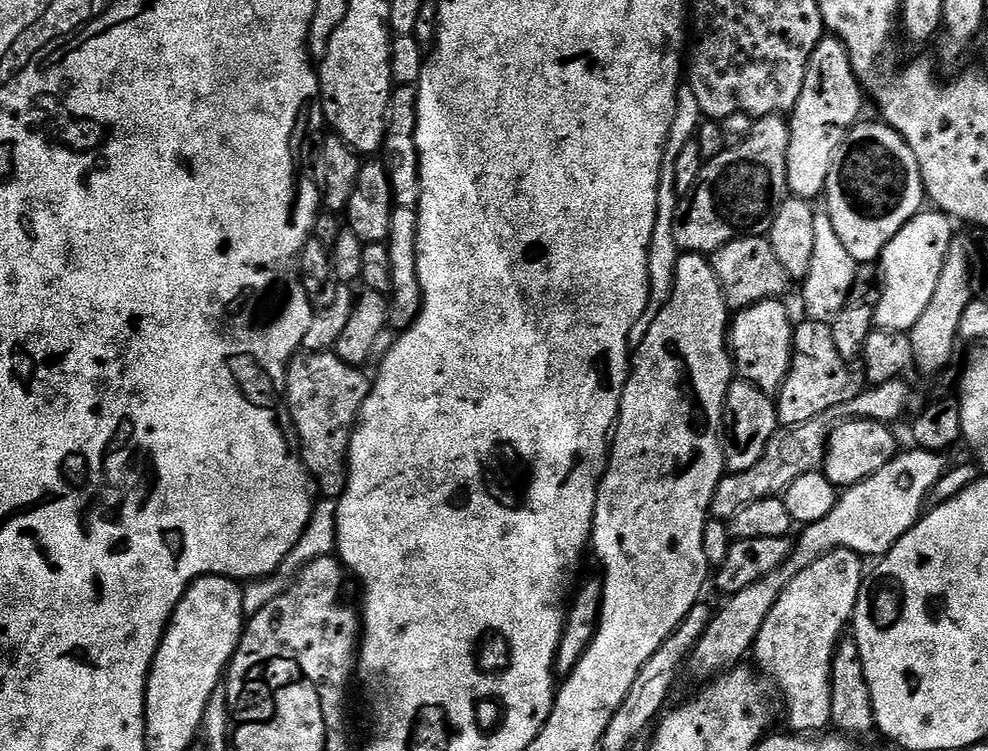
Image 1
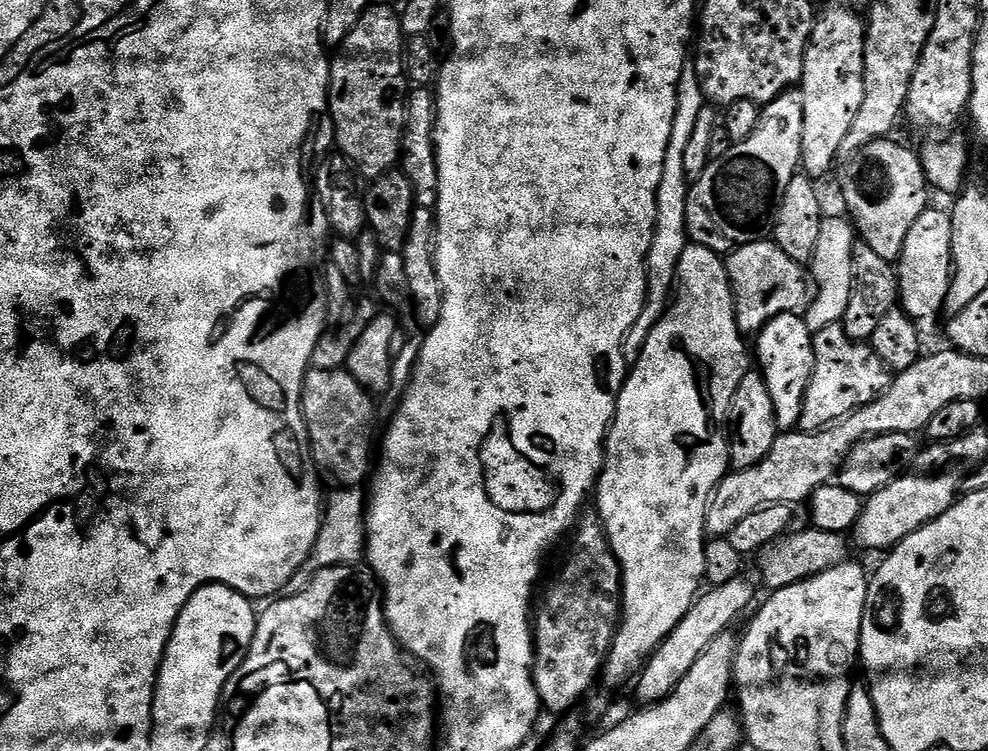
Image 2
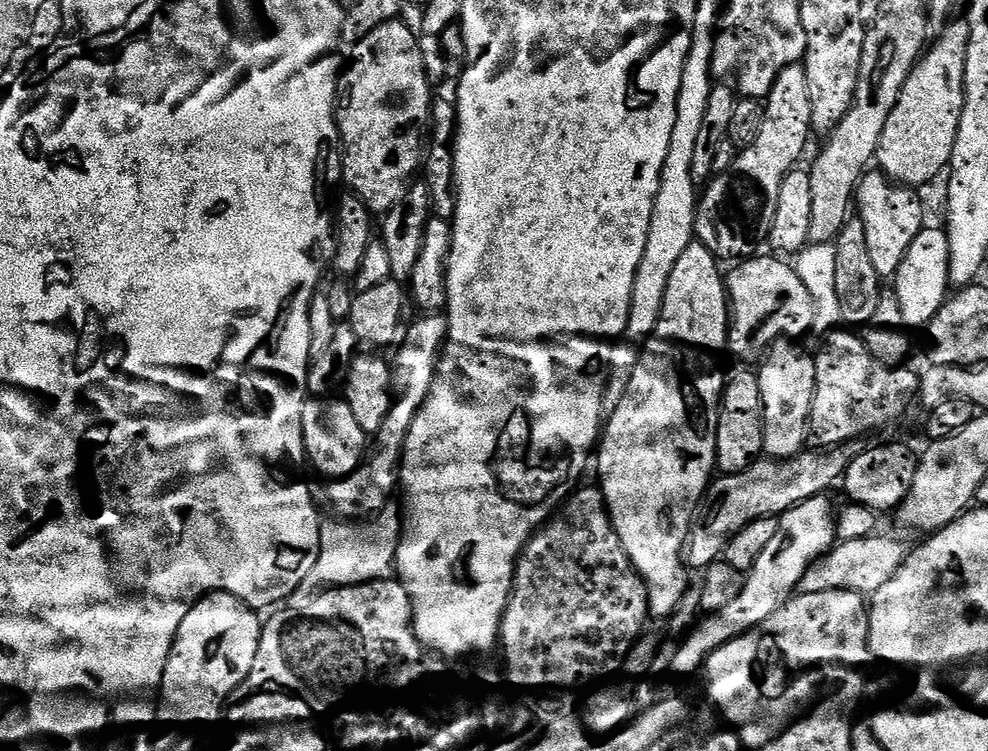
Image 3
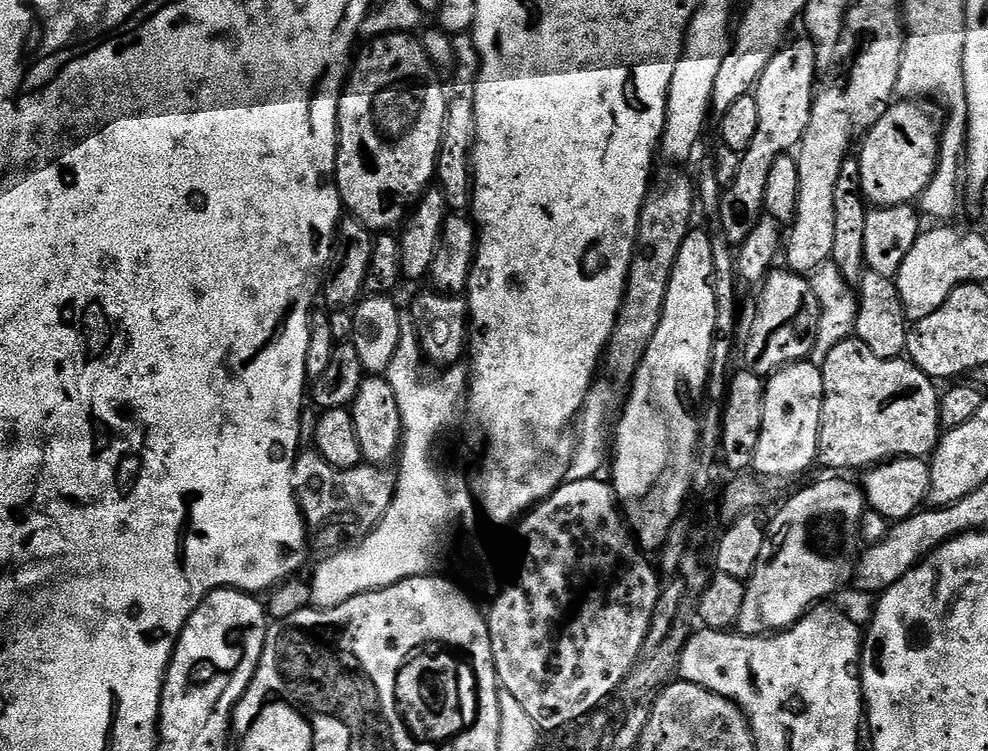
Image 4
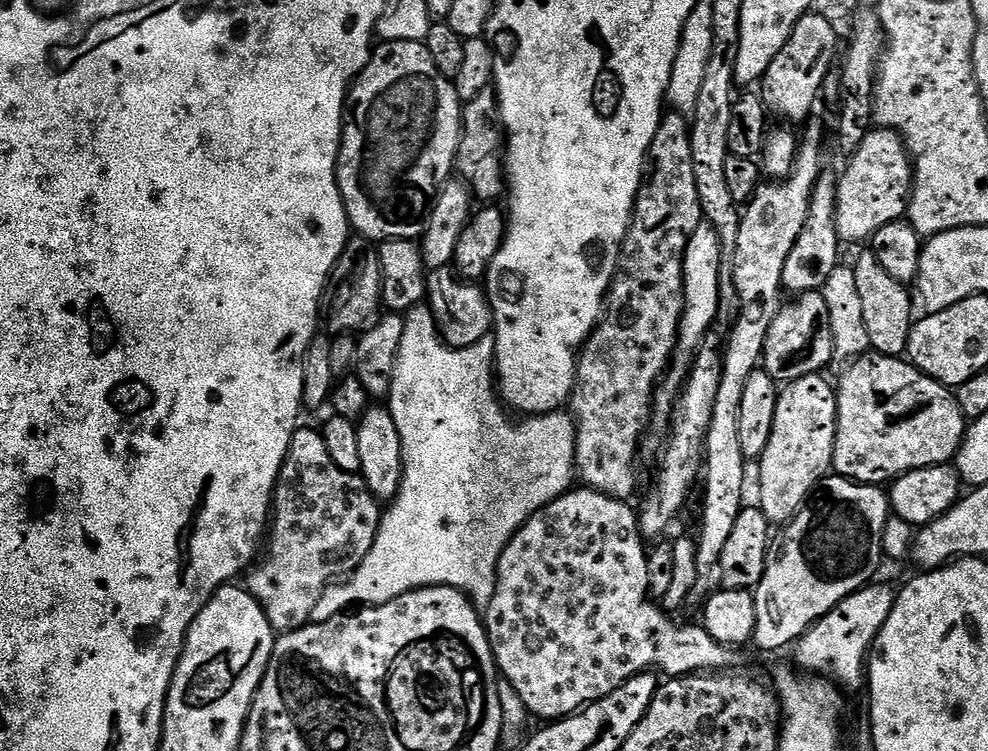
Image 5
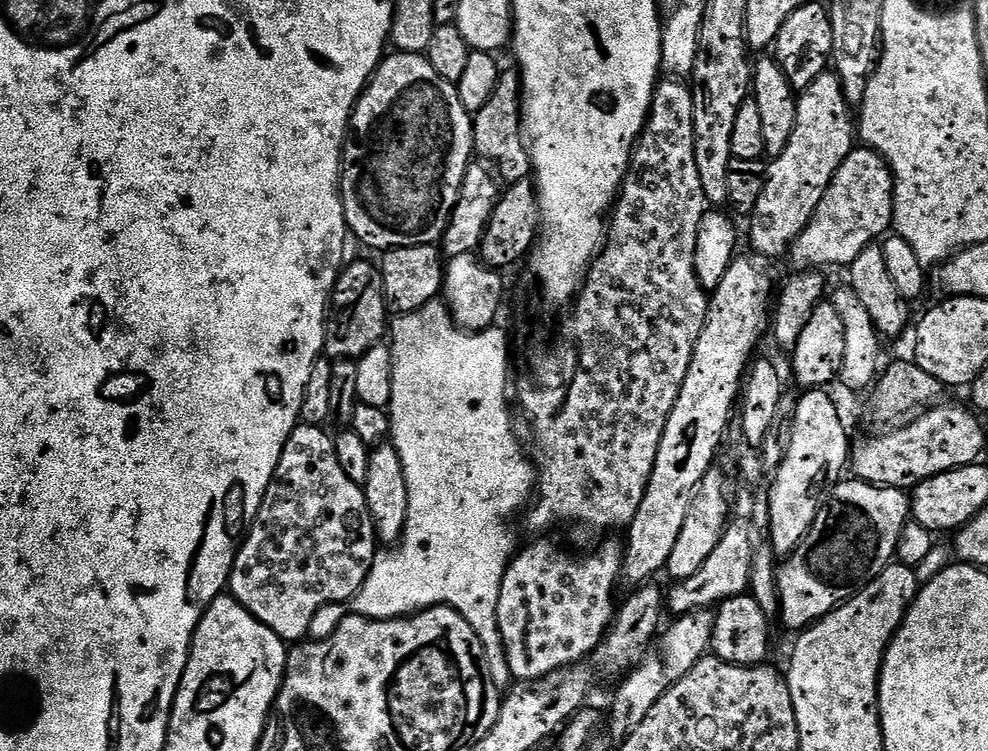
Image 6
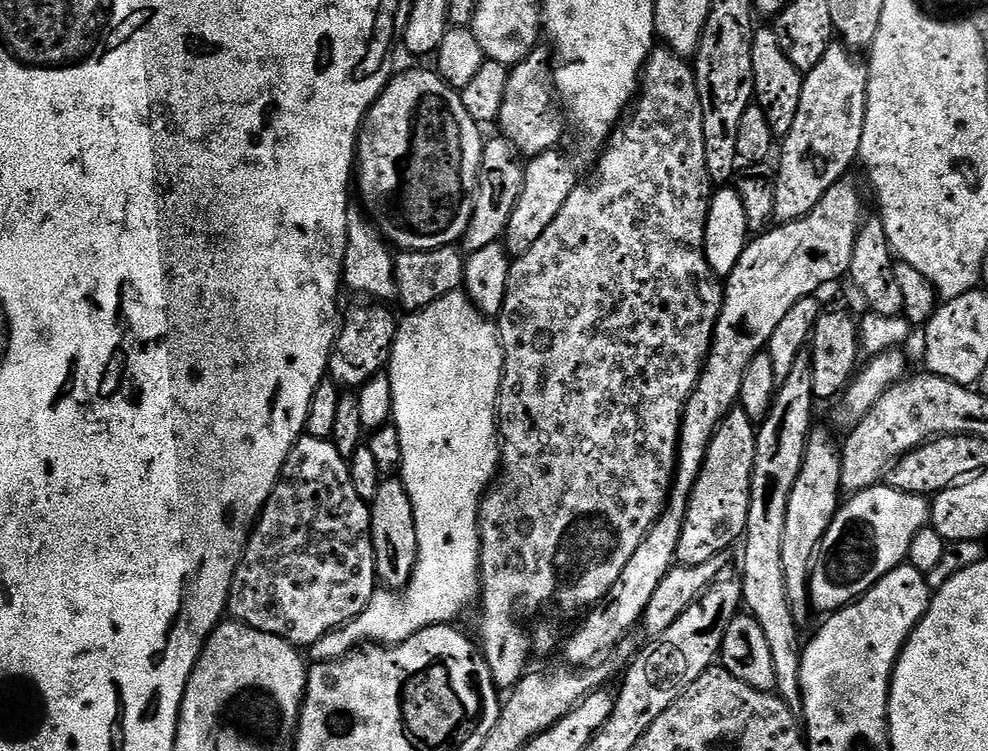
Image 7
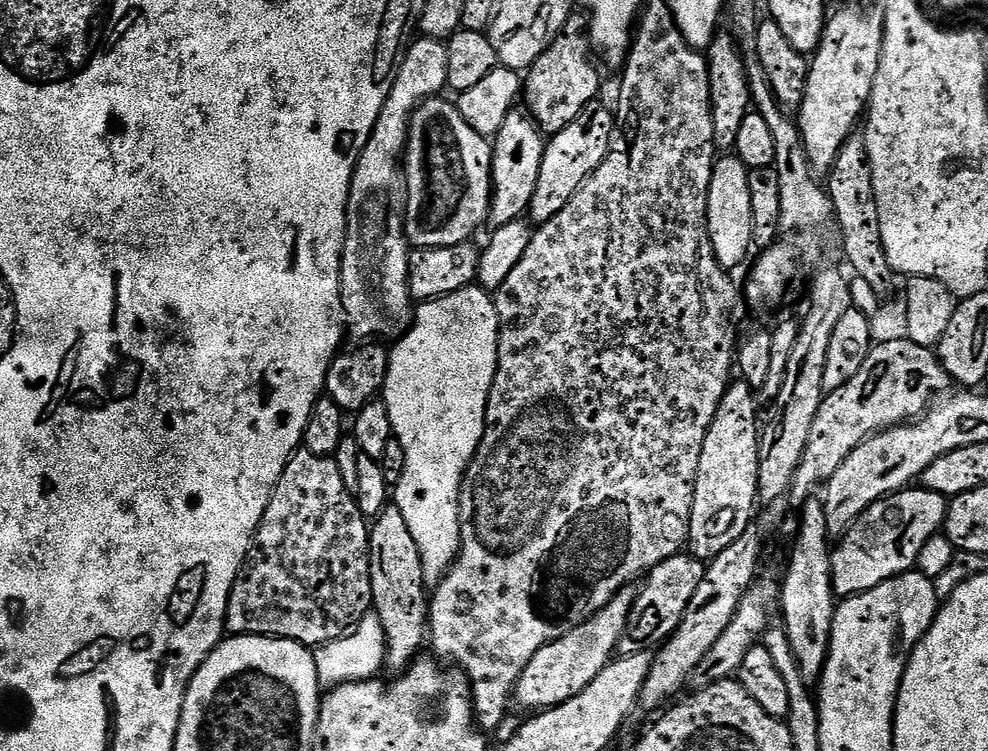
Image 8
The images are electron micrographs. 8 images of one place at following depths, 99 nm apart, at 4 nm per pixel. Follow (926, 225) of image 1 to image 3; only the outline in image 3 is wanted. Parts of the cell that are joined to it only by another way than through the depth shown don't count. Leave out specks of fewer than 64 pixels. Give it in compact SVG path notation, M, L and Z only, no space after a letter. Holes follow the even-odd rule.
M925 226L910 242L910 250L906 250L906 258L902 258L902 266L898 266L894 277L896 300L902 306L905 321L912 320L920 326L926 326L934 318L934 314L944 305L950 292L948 283L948 233L943 227Z

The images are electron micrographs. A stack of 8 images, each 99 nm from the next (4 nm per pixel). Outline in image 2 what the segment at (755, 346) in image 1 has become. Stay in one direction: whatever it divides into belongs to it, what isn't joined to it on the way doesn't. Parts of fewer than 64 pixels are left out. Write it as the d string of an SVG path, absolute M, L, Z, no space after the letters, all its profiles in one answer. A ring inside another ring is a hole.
M791 312L774 318L755 337L754 356L760 359L758 368L766 382L766 390L770 390L770 402L774 402L777 429L792 430L800 423L804 395L814 366L813 335L806 326L804 316Z

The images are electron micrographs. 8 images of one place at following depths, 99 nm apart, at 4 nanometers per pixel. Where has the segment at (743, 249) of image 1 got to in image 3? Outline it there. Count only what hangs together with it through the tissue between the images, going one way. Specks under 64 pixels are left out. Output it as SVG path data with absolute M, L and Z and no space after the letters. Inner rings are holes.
M753 254L741 259L733 267L737 268L732 273L727 273L726 276L728 303L730 305L730 331L727 351L733 352L740 360L757 359L756 361L759 361L773 344L783 341L785 338L800 338L796 336L810 331L812 327L815 329L818 324L814 298L810 294L810 290L806 290L806 282L802 282L802 278L798 278L795 267L789 261L787 264L784 261L787 259L781 258L779 255L760 255Z

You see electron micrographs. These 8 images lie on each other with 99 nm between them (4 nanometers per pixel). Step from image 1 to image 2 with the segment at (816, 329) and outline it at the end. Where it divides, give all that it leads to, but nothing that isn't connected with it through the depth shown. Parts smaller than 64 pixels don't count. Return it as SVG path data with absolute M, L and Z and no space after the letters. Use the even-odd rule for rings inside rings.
M843 323L826 326L812 337L814 366L798 425L801 432L820 432L844 416L849 416L878 398L890 383L890 369L874 354L867 343L848 337Z

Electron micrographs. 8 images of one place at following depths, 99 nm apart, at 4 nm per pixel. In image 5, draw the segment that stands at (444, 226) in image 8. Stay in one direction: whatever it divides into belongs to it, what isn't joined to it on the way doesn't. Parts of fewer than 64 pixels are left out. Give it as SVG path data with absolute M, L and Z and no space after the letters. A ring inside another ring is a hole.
M390 42L377 43L372 49L372 56L360 75L348 89L348 98L344 105L344 131L340 134L340 157L336 159L336 181L340 187L340 196L344 199L344 209L348 211L349 225L365 240L383 242L385 240L419 241L424 235L427 220L436 204L436 195L448 183L456 167L456 155L460 145L460 131L464 129L462 119L462 101L456 93L456 85L447 80L434 66L434 58L430 58L430 50L422 42Z

